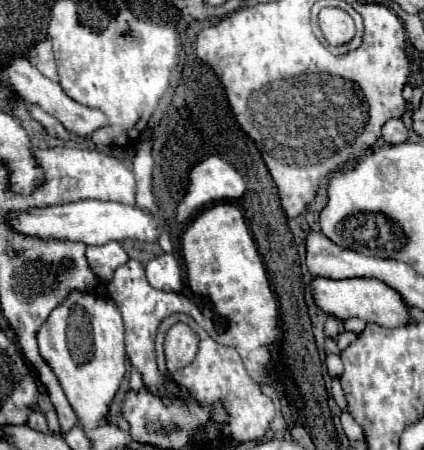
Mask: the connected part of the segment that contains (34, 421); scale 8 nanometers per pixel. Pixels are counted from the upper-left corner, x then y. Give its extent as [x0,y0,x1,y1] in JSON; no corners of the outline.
[27,411,47,433]

